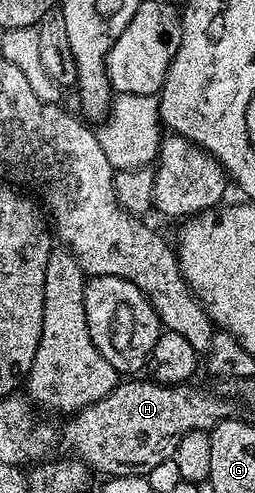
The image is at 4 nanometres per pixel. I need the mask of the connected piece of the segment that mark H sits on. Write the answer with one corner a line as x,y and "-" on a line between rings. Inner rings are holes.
122,379
119,380
118,386
107,395
104,399
100,399
96,403
92,403
88,407
84,407
78,413
67,416
66,421
62,425
62,445
67,449
67,454
73,455
77,460
83,461
91,470
97,471
111,477
146,477
152,471
152,467
156,467
156,463
164,463
166,460
173,458
176,443
180,443
180,439
188,431
211,430
215,425
219,425
221,421
227,420
231,416
230,405
222,397
217,397
214,393
209,393
206,389
193,389
193,384
183,383
180,385
160,385
153,379
147,381
138,381
142,379

